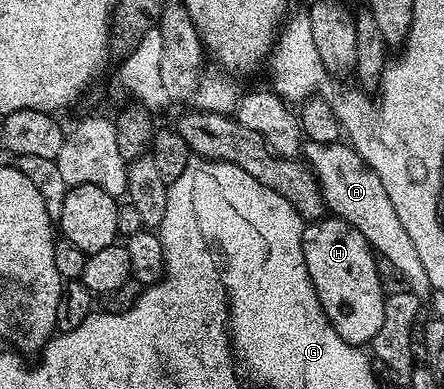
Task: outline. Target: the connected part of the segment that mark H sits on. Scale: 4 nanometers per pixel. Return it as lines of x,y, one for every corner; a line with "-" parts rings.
335,216
312,220
304,227
302,252
314,292
338,336
351,346
367,347
382,328
386,289
380,283
377,255
362,232

